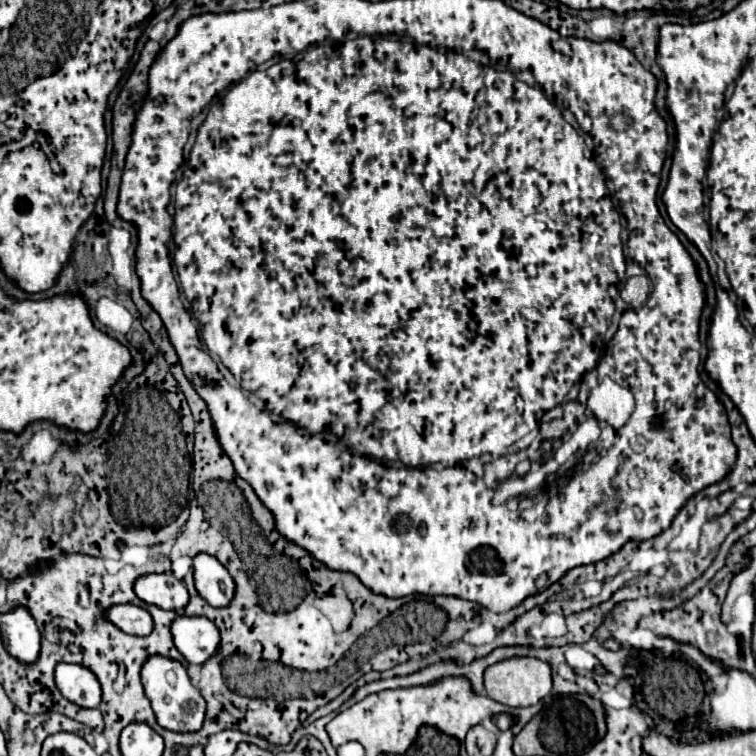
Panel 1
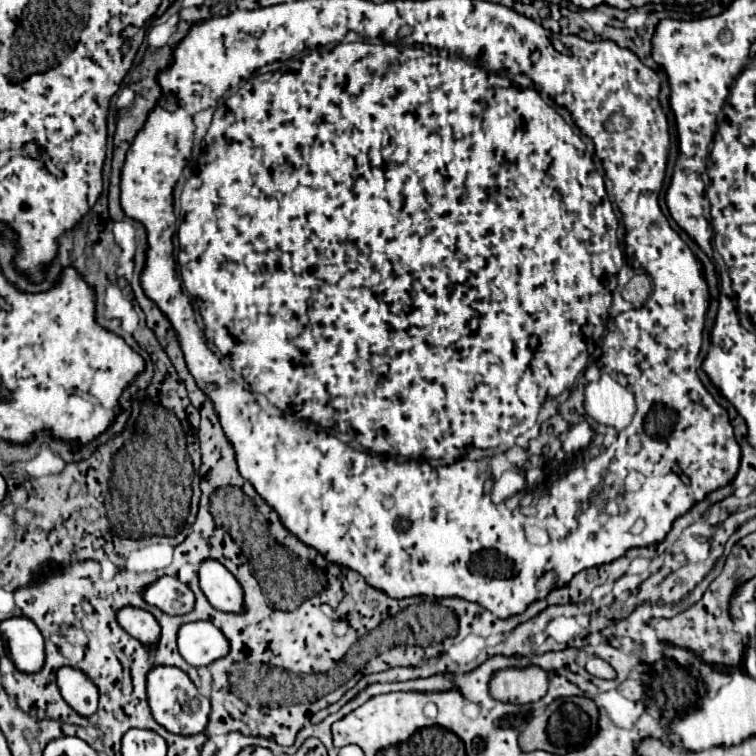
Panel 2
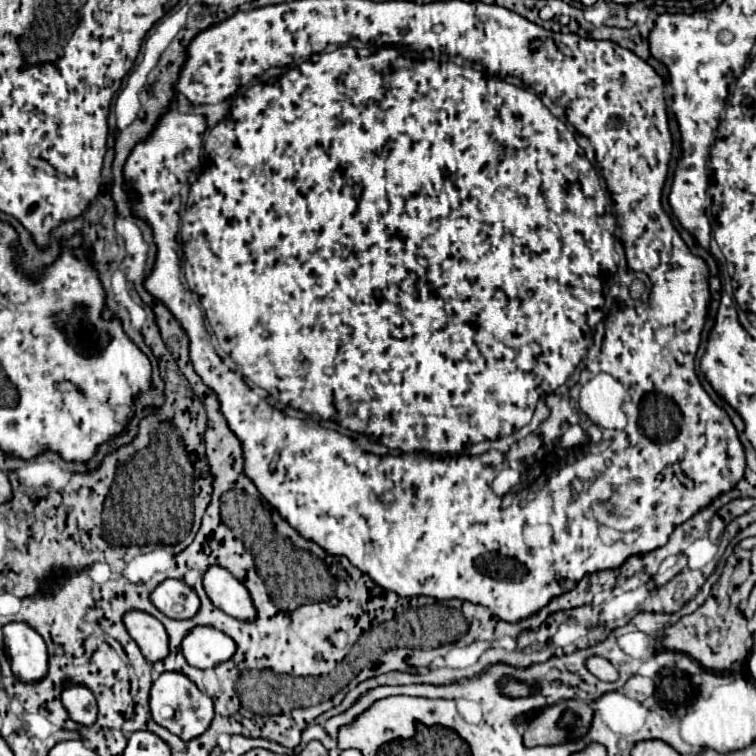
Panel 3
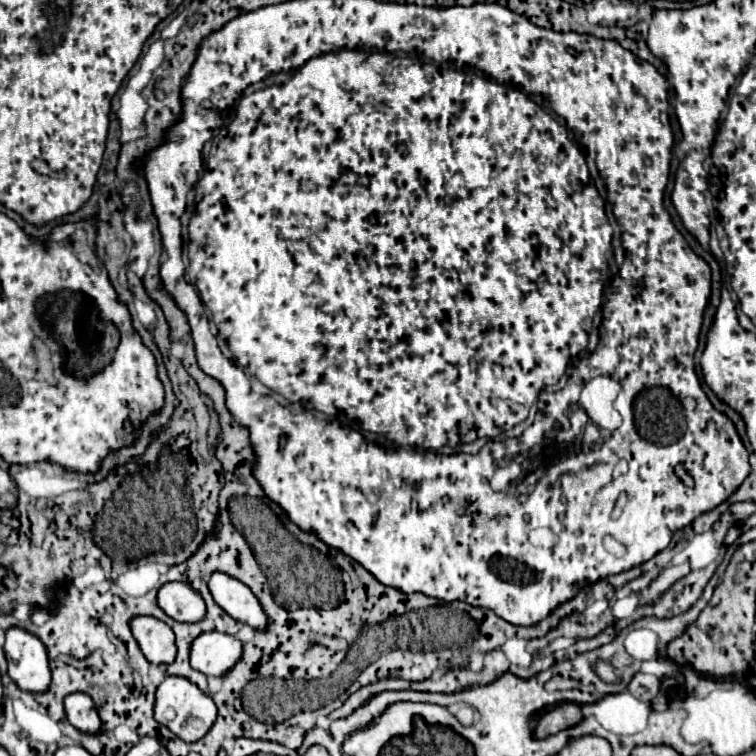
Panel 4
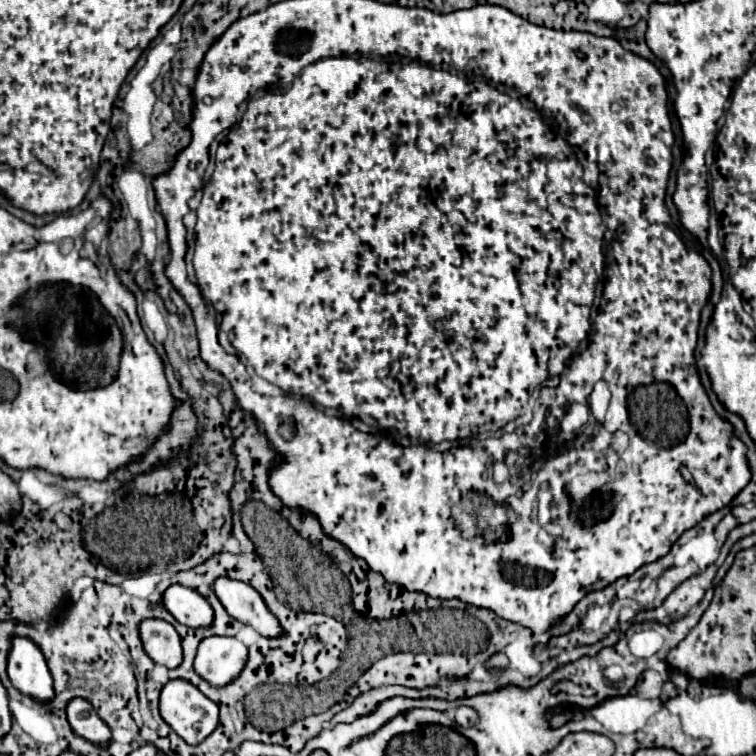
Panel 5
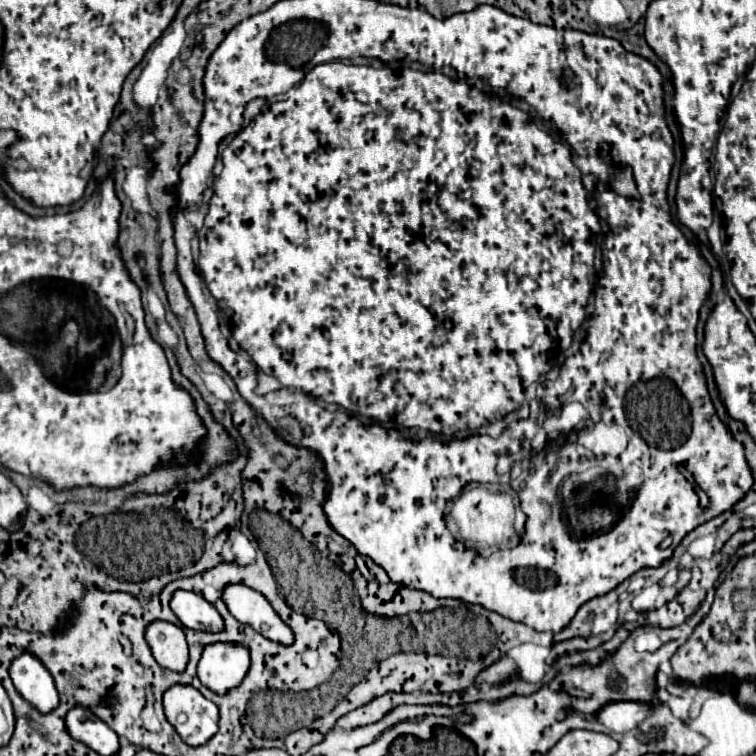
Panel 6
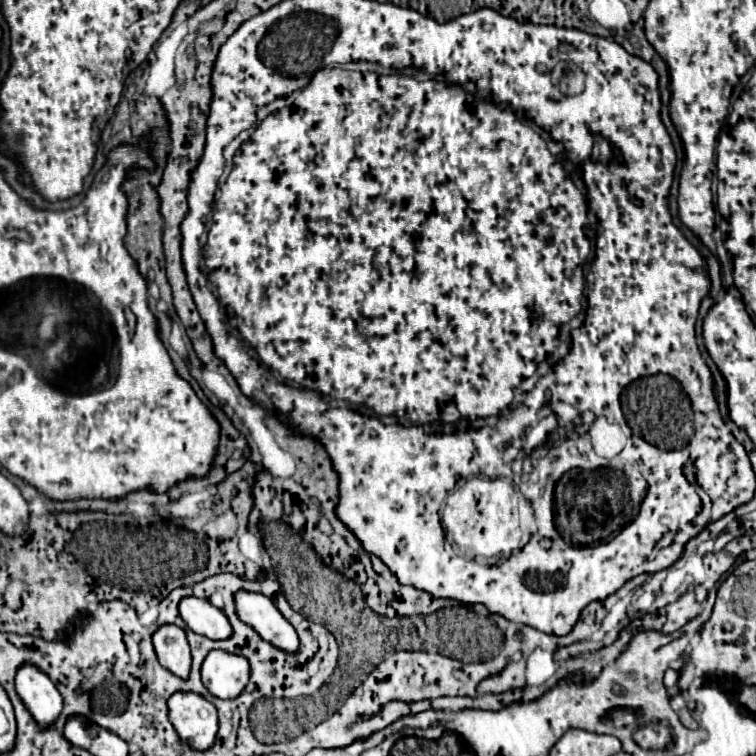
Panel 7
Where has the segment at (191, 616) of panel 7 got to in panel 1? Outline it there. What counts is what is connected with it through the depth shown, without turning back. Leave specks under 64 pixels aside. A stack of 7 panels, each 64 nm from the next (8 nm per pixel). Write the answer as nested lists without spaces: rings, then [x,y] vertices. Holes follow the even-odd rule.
[[[148,574],[136,580],[136,596],[146,604],[154,604],[162,610],[184,610],[188,606],[188,590],[184,582],[172,574]]]

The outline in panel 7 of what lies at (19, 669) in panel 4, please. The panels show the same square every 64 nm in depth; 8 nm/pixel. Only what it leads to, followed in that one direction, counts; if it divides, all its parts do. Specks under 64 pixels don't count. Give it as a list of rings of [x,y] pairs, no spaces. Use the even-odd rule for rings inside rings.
[[[22,666],[16,674],[16,690],[32,714],[32,720],[42,730],[54,726],[62,710],[62,696],[46,674],[42,674],[36,666]]]

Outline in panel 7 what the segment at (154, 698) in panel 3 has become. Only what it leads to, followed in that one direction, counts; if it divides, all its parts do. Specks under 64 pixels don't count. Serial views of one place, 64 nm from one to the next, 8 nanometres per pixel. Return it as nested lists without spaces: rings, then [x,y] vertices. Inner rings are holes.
[[[176,692],[168,700],[170,722],[180,740],[192,750],[208,750],[214,746],[218,732],[218,712],[214,704],[194,692]]]

